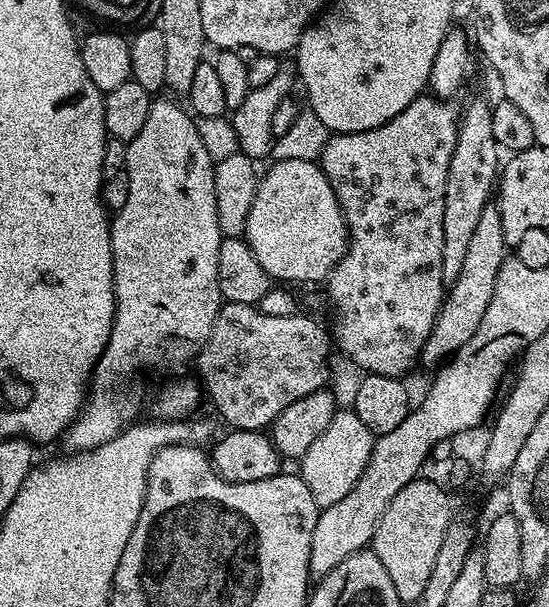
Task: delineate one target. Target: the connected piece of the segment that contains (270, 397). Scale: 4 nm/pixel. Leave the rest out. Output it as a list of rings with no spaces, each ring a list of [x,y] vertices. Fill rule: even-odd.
[[[223,302],[222,308],[218,311],[216,321],[212,325],[209,341],[204,344],[202,350],[196,356],[199,375],[197,378],[200,380],[205,394],[206,391],[210,394],[210,399],[214,402],[215,409],[222,414],[223,421],[230,423],[226,425],[240,431],[261,431],[269,428],[270,424],[277,420],[278,415],[284,413],[284,409],[288,409],[288,405],[292,405],[292,401],[300,401],[304,397],[308,397],[308,393],[316,393],[327,386],[326,378],[330,375],[330,351],[332,352],[332,339],[328,334],[327,328],[325,331],[316,320],[309,319],[305,313],[299,313],[292,317],[268,317],[268,313],[258,310],[257,306],[249,303]]]

